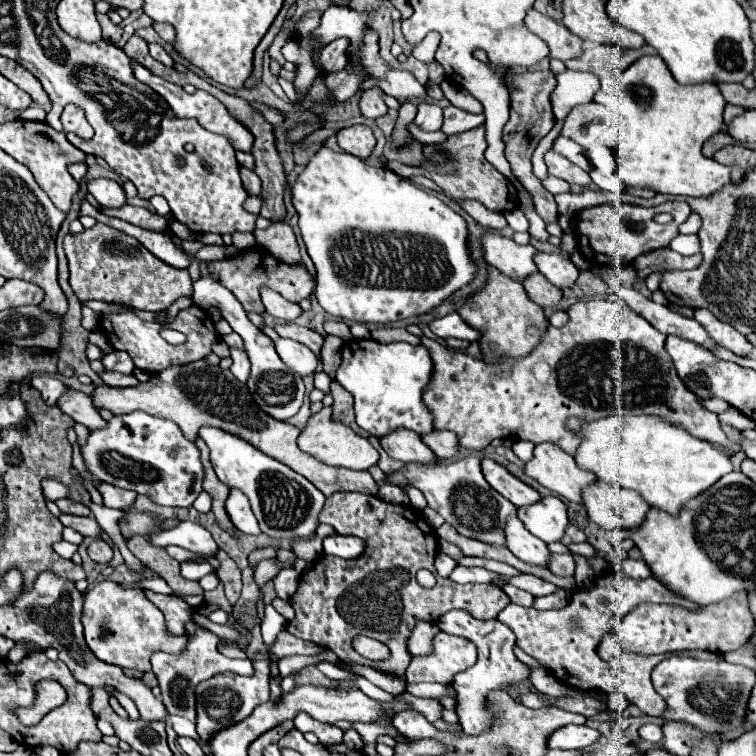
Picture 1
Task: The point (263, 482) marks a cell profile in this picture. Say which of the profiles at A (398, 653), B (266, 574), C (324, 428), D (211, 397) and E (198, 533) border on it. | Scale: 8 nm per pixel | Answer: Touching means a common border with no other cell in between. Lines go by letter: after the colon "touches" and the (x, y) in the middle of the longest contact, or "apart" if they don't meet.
A: touches (320, 510)
B: apart
C: apart
D: touches (265, 453)
E: apart

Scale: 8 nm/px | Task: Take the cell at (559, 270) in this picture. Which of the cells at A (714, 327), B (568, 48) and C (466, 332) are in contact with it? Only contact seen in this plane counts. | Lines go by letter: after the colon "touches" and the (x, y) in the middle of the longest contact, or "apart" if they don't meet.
A: apart
B: apart
C: apart

